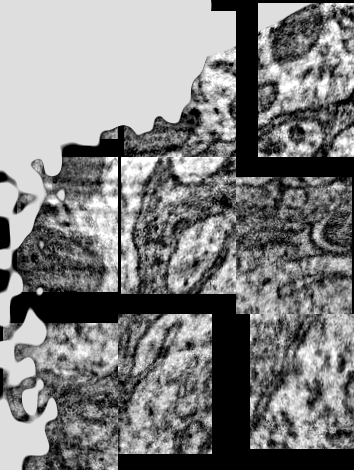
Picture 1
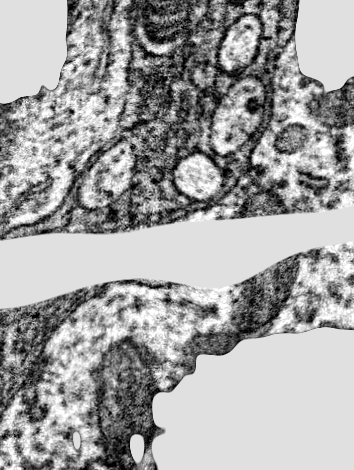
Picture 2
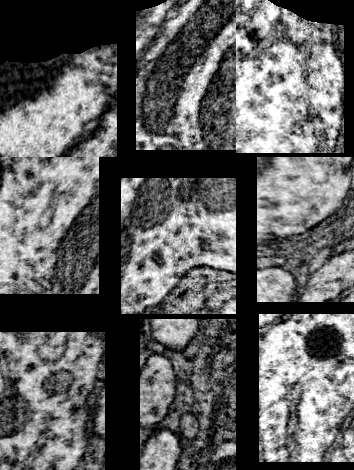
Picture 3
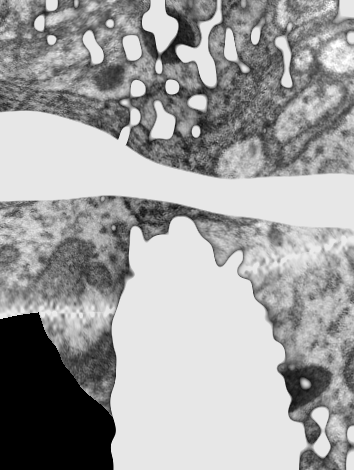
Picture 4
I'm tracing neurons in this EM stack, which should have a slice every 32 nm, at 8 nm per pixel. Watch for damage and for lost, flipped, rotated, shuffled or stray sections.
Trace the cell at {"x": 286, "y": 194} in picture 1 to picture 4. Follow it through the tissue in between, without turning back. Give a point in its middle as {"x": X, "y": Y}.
{"x": 304, "y": 59}

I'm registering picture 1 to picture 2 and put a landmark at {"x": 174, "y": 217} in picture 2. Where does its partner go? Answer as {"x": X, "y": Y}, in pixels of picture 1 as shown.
{"x": 149, "y": 194}

